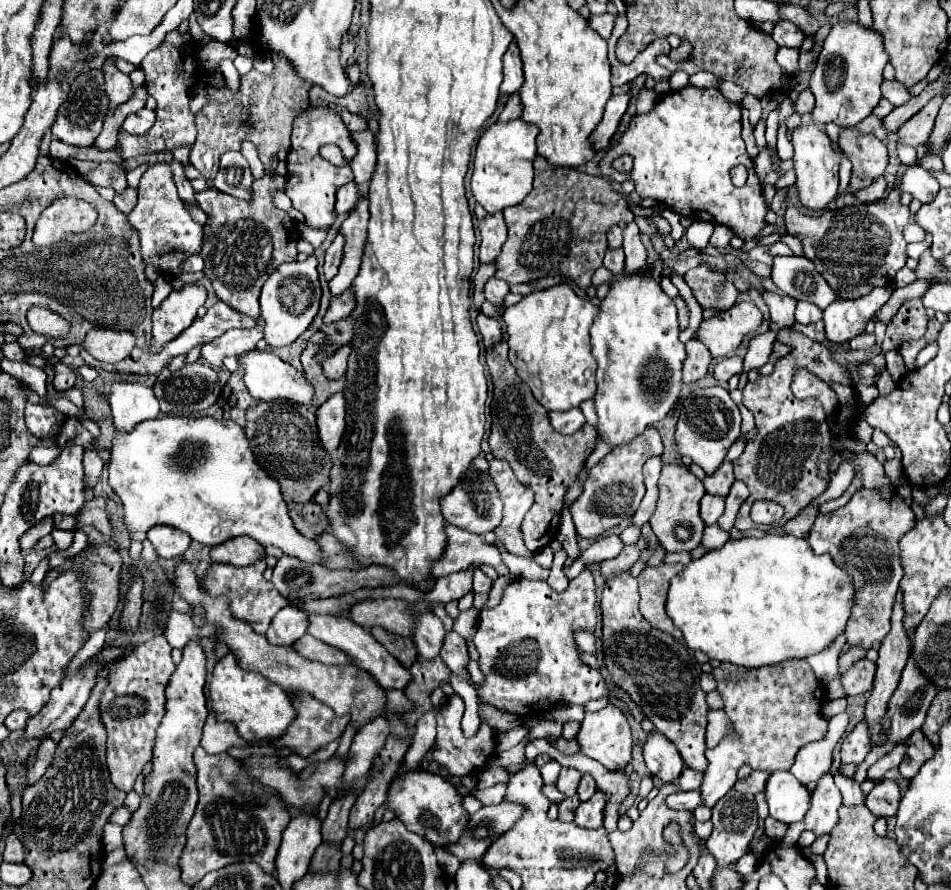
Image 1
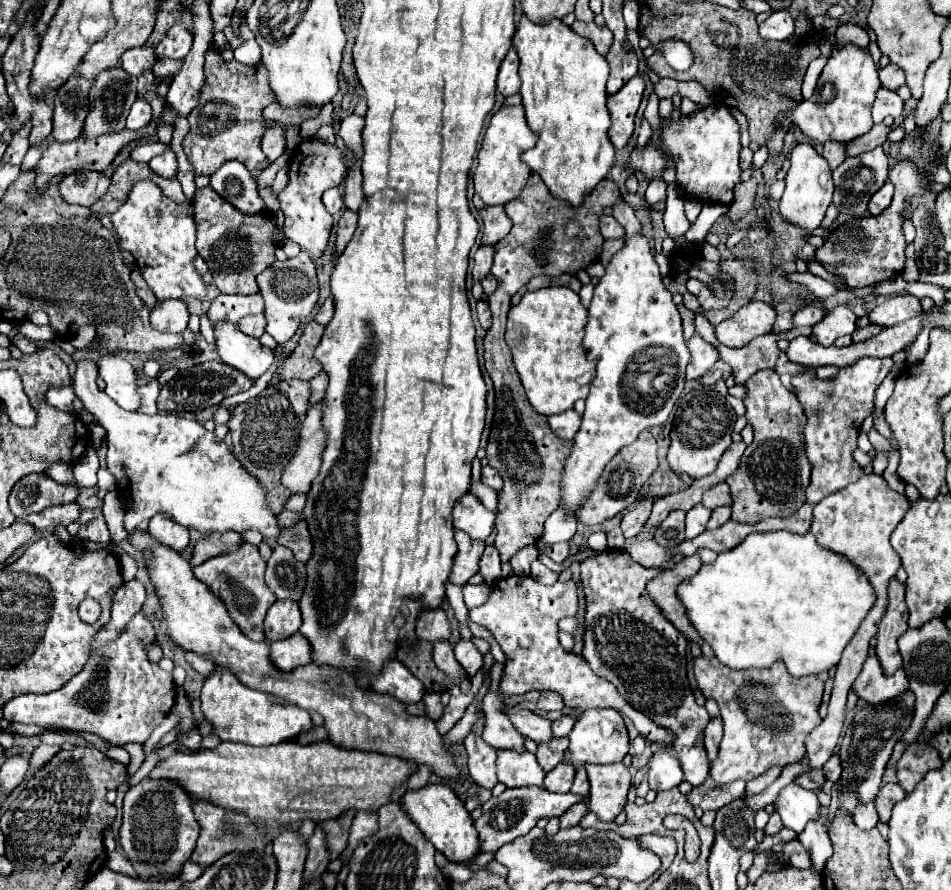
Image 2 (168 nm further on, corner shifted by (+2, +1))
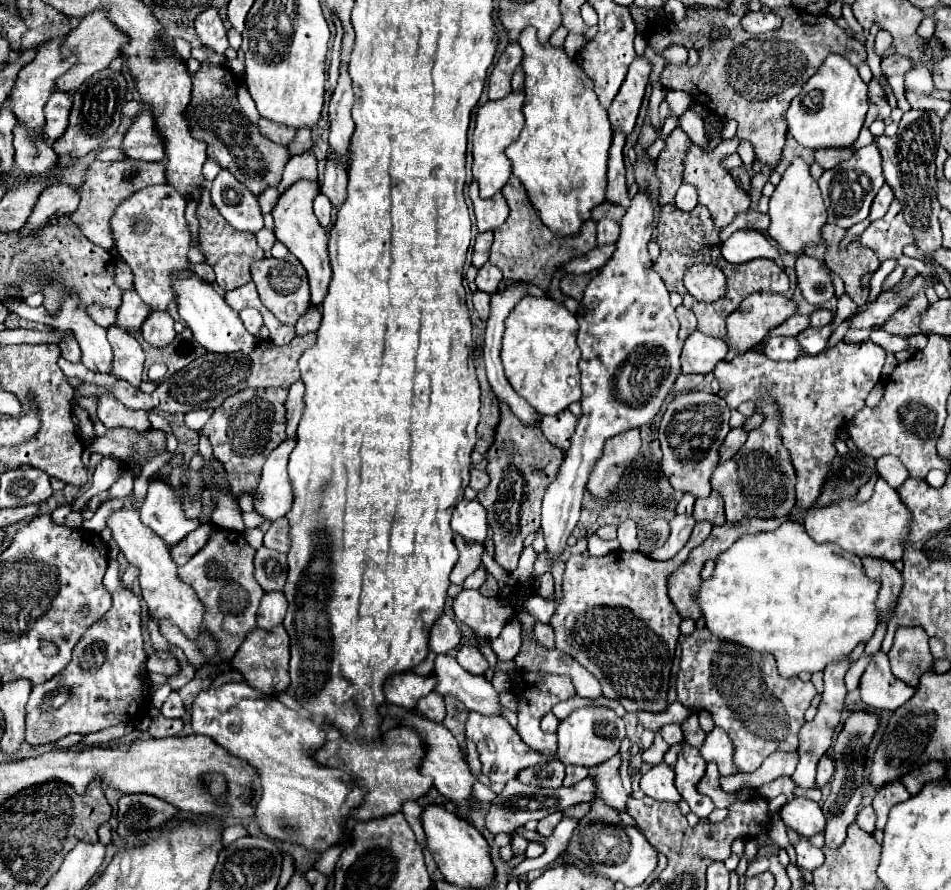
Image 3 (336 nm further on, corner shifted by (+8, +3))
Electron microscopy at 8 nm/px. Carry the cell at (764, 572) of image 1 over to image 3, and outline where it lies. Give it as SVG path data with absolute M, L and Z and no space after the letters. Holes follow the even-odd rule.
M786 520L772 532L746 534L722 552L716 560L714 576L700 586L698 604L706 626L714 630L714 634L750 650L774 654L778 672L790 678L800 672L820 672L828 664L848 658L858 644L866 644L872 638L878 624L878 588L880 580L866 576L856 554L836 544L818 544L806 534L802 524Z

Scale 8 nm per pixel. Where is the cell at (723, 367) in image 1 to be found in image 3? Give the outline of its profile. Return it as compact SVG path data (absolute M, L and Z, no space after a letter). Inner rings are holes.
M680 374L678 378L676 378L676 382L674 382L674 386L672 386L672 394L676 394L676 392L686 392L686 390L692 390L692 388L696 388L700 382L704 380L704 376L702 374Z

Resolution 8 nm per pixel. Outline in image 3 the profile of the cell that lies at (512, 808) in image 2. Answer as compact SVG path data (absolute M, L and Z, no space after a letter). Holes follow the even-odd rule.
M588 776L584 780L580 780L578 784L566 788L566 786L560 786L560 788L538 788L538 786L526 786L526 784L520 784L520 782L514 782L510 780L504 788L504 792L496 798L494 804L490 804L490 810L488 810L488 816L486 816L486 826L492 834L498 834L498 832L506 832L506 834L512 834L516 826L522 826L526 824L528 820L542 820L546 818L548 814L552 812L560 812L560 810L566 810L574 804L580 804L580 802L592 802L594 794L596 794L596 788L594 788L594 778Z

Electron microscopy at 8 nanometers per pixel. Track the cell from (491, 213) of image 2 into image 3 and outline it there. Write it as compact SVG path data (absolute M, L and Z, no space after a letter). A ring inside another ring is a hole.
M470 192L472 204L474 204L474 214L476 214L476 226L478 232L488 232L488 230L496 230L498 226L504 224L504 220L508 218L508 204L502 196L502 192L496 192L492 198L482 200L476 196L476 192Z

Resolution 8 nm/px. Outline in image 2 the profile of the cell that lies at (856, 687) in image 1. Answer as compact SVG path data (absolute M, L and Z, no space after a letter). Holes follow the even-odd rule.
M870 658L870 670L860 670L852 690L870 704L882 704L906 692L908 680L904 670L898 670L894 676L884 676L882 668L878 668L878 658Z

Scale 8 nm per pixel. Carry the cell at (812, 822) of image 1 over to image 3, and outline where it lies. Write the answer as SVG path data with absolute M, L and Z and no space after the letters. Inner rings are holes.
M800 838L800 842L796 844L796 854L798 854L798 866L806 868L806 870L814 870L824 862L824 852L816 846L812 846L808 840Z

